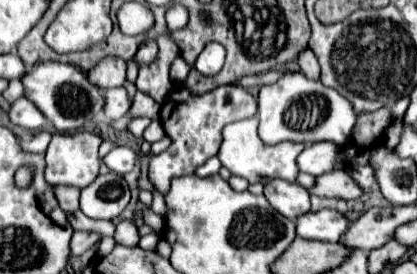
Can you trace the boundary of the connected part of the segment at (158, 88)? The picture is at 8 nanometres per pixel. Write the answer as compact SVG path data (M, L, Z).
M171 35L158 36L157 44L159 53L157 60L141 66L136 79L136 87L139 91L145 92L147 96L155 98L159 104L167 98L173 84L169 78L169 71L173 58L179 55L179 48Z

